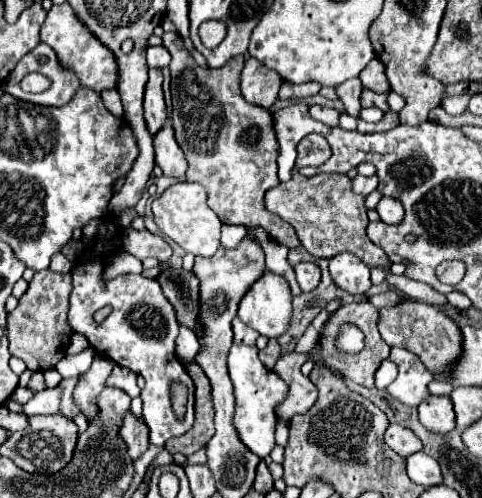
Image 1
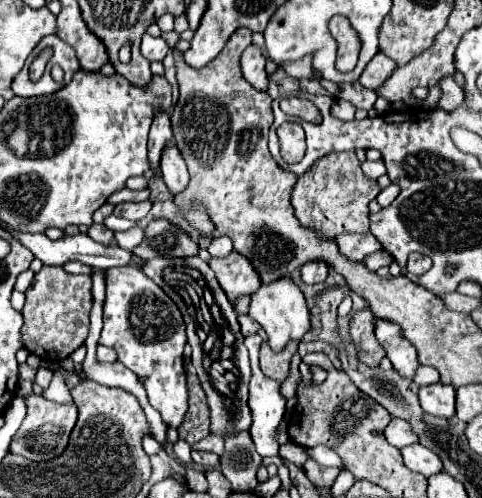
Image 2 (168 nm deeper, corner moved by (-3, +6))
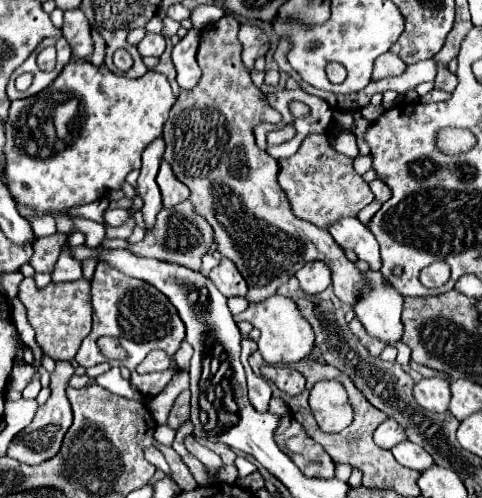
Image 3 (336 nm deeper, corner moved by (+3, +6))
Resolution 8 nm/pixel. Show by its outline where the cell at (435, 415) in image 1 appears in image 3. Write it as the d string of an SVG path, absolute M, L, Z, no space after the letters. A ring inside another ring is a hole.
M434 376L434 378L422 378L414 386L414 398L418 406L430 412L448 412L450 402L450 382L448 378Z

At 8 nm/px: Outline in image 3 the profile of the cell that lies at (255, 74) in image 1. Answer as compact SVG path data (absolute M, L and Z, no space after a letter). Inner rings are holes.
M242 24L240 32L238 32L238 40L242 44L242 62L248 70L252 70L256 58L260 58L268 52L270 40L260 28L248 26L248 24Z

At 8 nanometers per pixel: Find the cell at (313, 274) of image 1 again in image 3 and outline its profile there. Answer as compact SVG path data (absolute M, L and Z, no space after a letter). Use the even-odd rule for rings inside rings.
M308 262L296 272L300 288L308 294L318 294L330 286L330 270L324 262Z

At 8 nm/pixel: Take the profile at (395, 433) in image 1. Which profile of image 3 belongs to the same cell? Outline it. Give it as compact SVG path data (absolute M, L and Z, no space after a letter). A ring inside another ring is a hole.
M388 418L386 422L382 422L382 424L376 428L376 432L374 432L374 442L376 442L380 448L386 448L386 450L394 448L396 444L400 444L400 442L404 442L404 440L406 440L404 428L402 428L396 420L392 420L392 418Z

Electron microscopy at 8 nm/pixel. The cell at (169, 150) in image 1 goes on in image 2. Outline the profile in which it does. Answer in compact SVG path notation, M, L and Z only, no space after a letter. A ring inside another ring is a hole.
M168 144L168 148L164 150L160 168L162 168L162 178L168 186L168 190L172 194L180 194L188 184L188 168L174 144Z

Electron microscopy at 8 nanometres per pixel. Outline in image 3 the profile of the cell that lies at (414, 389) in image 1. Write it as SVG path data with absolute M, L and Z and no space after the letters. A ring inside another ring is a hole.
M376 270L364 274L368 280L368 290L354 306L356 318L362 322L366 332L378 340L382 340L386 346L394 346L402 338L402 296L390 288L384 286L382 274Z

